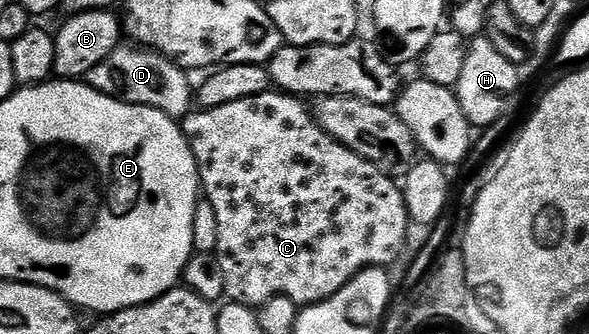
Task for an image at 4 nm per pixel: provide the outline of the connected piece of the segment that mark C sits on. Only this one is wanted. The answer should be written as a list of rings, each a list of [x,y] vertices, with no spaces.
[[[270,89],[255,97],[243,97],[227,105],[208,109],[197,109],[184,116],[183,130],[191,145],[191,153],[197,162],[197,172],[201,178],[201,191],[204,198],[215,205],[215,217],[219,221],[219,245],[216,257],[223,269],[223,285],[226,296],[234,303],[254,309],[263,306],[276,295],[291,297],[298,305],[321,303],[339,293],[345,285],[367,267],[382,267],[392,264],[401,251],[405,238],[409,235],[411,220],[407,213],[404,190],[394,176],[386,173],[376,163],[368,163],[339,141],[335,141],[313,119],[313,112],[304,98],[287,95],[276,89]]]

